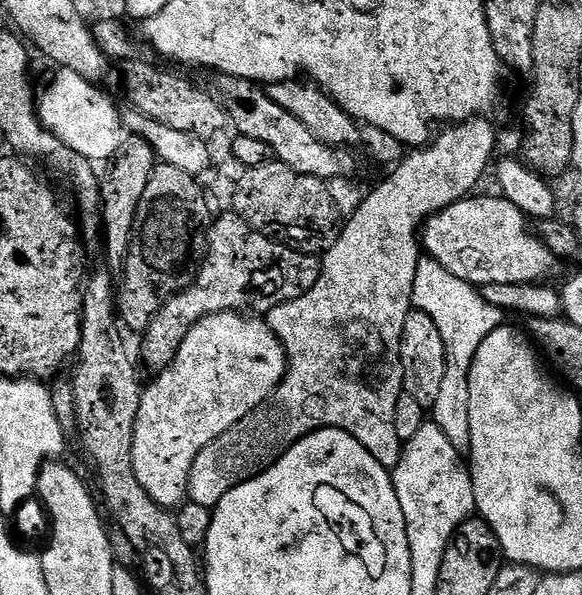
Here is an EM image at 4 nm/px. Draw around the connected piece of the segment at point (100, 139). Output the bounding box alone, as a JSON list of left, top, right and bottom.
[39,70,126,164]

